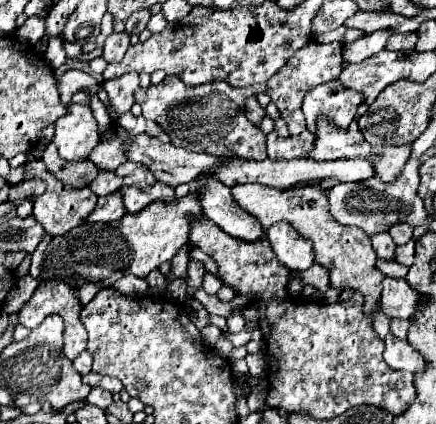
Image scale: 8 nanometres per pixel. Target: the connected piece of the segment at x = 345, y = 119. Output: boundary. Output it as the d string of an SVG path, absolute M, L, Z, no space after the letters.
M328 81L314 87L306 97L302 111L308 121L308 131L314 133L316 117L324 113L326 117L334 119L338 127L346 127L356 117L358 105L364 103L362 93L348 91L340 81Z

